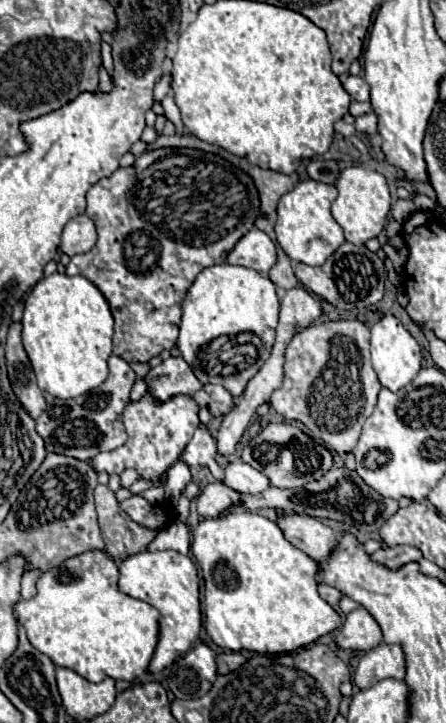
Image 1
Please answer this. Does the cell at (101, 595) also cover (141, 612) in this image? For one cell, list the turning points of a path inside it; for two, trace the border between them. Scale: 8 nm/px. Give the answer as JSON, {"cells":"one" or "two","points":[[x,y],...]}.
{"cells":"one","points":[[128,614]]}

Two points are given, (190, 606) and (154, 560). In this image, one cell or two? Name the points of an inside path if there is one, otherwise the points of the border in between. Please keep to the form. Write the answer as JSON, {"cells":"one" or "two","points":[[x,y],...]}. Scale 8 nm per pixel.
{"cells":"one","points":[[169,579]]}

